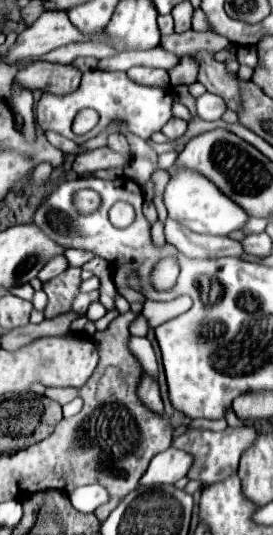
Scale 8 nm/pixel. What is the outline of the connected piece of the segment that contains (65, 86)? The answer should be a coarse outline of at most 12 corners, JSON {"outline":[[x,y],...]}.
{"outline":[[48,61],[24,65],[16,81],[30,91],[66,95],[80,69]]}

